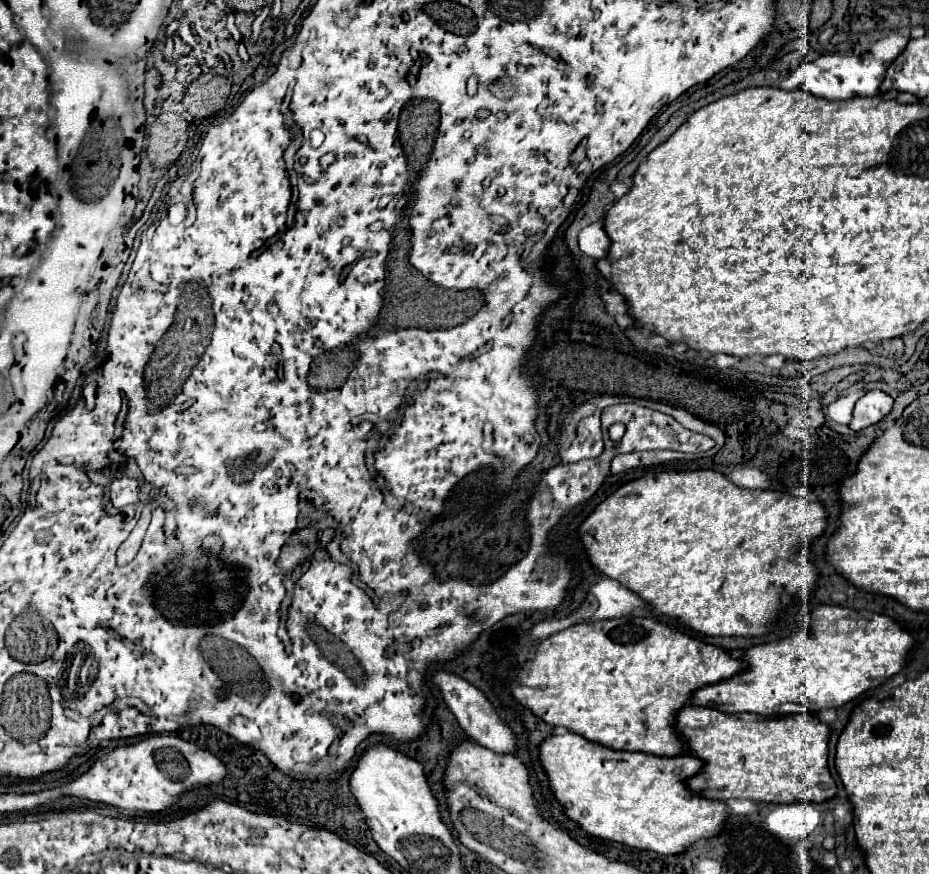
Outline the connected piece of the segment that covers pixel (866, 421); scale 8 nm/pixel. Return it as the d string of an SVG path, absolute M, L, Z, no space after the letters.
M882 390L866 392L856 402L854 418L852 418L850 428L854 432L860 432L860 430L864 430L864 428L868 428L872 424L878 424L892 410L892 404L894 404L894 400L888 394L884 394Z

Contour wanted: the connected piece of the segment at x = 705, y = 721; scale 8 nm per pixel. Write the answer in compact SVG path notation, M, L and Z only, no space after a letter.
M686 706L678 712L676 730L686 740L688 752L706 762L706 768L688 780L690 788L700 796L792 804L826 802L838 792L828 770L830 728L814 714L756 716Z

